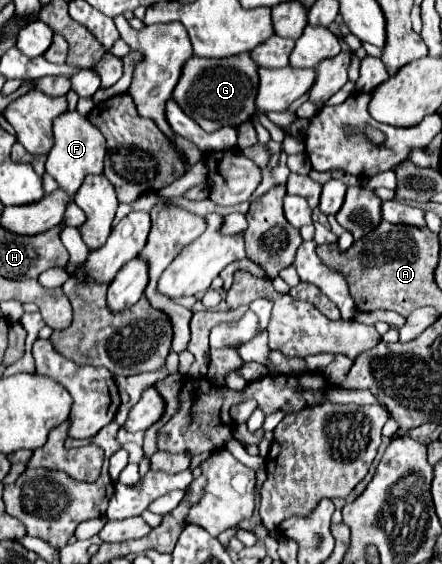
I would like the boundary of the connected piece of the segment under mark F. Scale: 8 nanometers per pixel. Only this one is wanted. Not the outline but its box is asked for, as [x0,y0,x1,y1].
[47,110,105,194]

